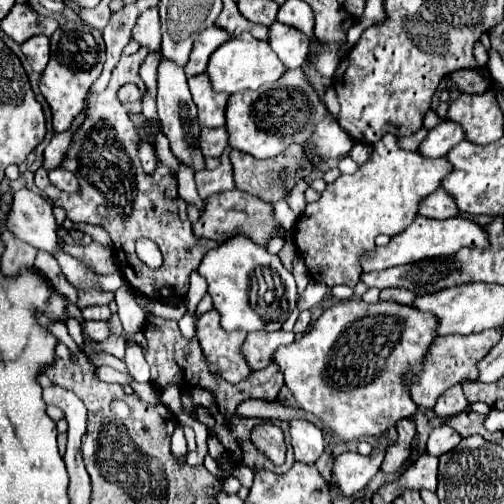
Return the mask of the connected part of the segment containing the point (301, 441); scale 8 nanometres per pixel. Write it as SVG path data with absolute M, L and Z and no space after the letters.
M290 421L290 443L296 453L296 461L306 465L314 465L324 453L324 435L308 421Z

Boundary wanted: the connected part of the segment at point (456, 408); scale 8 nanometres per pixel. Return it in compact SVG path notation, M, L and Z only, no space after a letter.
M454 385L454 387L450 387L448 391L444 391L442 397L436 401L434 413L436 413L436 417L440 417L440 419L448 419L448 417L452 417L452 415L458 415L460 411L466 411L468 407L470 407L470 403L468 403L468 399L464 397L462 387L460 387L460 385Z

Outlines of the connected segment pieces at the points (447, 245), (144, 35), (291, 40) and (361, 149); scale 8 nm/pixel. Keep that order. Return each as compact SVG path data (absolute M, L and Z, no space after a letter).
M416 217L408 229L404 229L402 233L394 235L390 239L388 245L384 247L376 247L368 253L364 253L360 257L360 267L364 273L370 271L384 271L388 267L398 267L398 265L406 265L406 263L414 263L420 259L428 259L428 257L440 257L440 255L452 255L462 247L488 247L488 235L484 235L484 231L480 229L480 225L466 221L462 217L452 217L452 219L444 219L444 221L436 221L436 219L424 219L424 217Z
M154 7L152 11L144 11L138 15L136 27L132 31L132 37L148 47L150 51L160 49L160 17L158 17L158 9Z
M276 21L270 27L268 43L270 43L272 51L280 57L280 61L284 63L286 69L302 67L304 57L308 53L308 37L304 33Z
M355 143L351 151L349 152L349 157L353 159L358 165L365 163L370 154L373 151L373 147L363 143Z

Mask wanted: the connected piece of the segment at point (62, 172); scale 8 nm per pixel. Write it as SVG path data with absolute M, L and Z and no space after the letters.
M64 167L52 169L52 171L50 171L50 181L52 181L52 185L56 185L58 189L62 189L62 191L66 191L66 193L76 191L76 187L78 187L76 177L74 177L68 169L64 169Z

